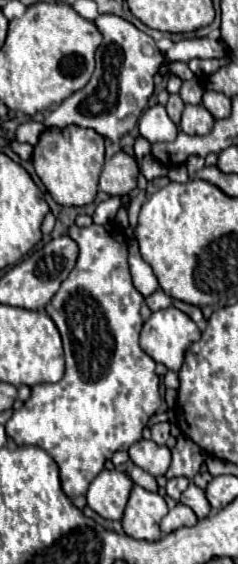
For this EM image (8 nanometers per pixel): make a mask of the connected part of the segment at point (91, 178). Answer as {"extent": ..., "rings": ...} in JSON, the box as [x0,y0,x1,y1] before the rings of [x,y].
{"extent":[33,125,105,207],"rings":[[[79,125],[69,127],[47,127],[33,151],[33,167],[51,197],[63,207],[81,207],[95,199],[97,183],[103,169],[105,139],[95,129]]]}

